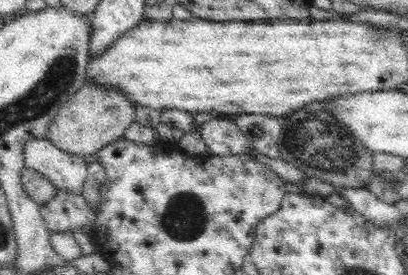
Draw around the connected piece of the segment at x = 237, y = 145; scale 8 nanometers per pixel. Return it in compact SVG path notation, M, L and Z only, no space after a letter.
M213 117L199 125L198 131L207 146L206 152L210 154L250 154L255 149L249 144L239 126L227 119Z

